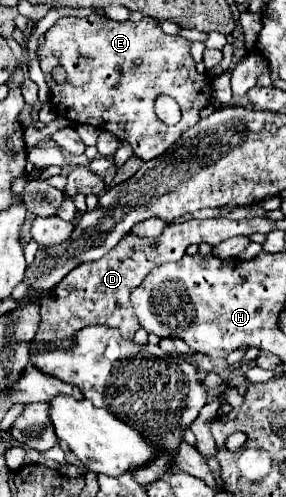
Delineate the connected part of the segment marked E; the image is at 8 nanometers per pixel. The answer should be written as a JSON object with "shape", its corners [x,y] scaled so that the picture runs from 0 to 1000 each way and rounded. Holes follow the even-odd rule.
{"shape":[[[371,32],[287,40],[210,36],[154,68],[133,109],[175,173],[175,205],[196,221],[252,245],[378,262],[413,282],[455,286],[469,310],[497,322],[531,322],[559,314],[559,298],[601,294],[692,245],[699,221],[720,217],[741,197],[727,161],[678,137],[664,85],[629,72],[573,68],[538,36],[490,44],[399,44]],[[196,133],[217,133],[238,149],[224,169],[182,161]],[[552,189],[594,189],[629,209],[636,241],[622,249],[580,254],[538,229],[538,197]]]}

